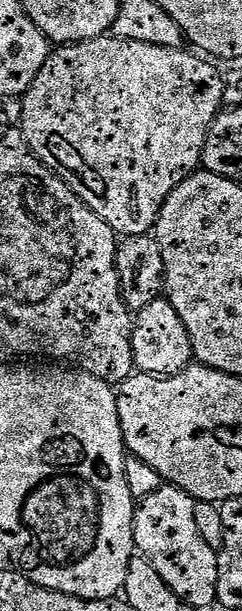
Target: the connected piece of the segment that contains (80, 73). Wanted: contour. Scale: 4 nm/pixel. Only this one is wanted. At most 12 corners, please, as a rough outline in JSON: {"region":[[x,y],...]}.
{"region":[[104,35],[22,98],[44,165],[154,230],[224,108],[210,60]]}

